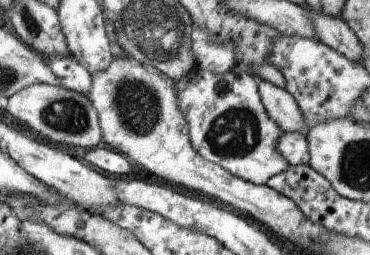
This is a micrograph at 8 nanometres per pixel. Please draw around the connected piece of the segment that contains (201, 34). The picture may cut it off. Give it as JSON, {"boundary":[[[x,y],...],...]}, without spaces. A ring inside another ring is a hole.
{"boundary":[[[195,27],[191,37],[196,68],[223,74],[236,67],[236,51],[232,42],[215,43],[205,29]]]}

